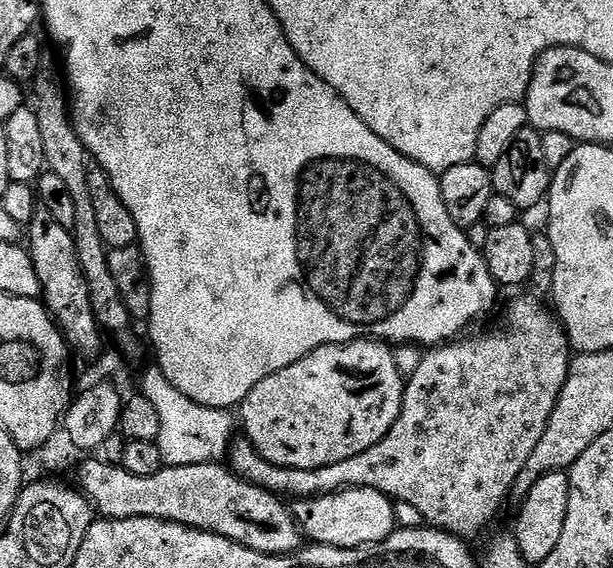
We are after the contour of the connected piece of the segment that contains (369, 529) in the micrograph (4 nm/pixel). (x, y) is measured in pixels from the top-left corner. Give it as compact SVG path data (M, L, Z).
M340 489L338 493L325 493L317 497L296 500L290 506L302 536L317 545L360 549L363 545L376 545L395 532L395 507L392 498L376 489Z

